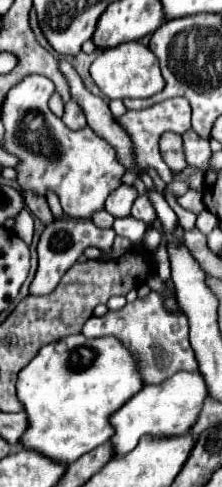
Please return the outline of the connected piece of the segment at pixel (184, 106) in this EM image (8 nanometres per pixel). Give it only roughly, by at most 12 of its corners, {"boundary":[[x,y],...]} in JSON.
{"boundary":[[184,97],[128,111],[118,123],[130,133],[136,161],[172,181],[158,151],[162,133],[190,129]]}

